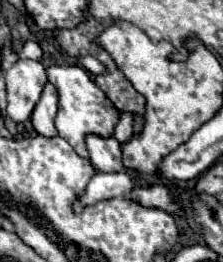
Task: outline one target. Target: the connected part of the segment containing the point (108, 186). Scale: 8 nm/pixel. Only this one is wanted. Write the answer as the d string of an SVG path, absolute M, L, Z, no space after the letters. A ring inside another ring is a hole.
M121 171L121 173L97 173L89 185L85 195L75 203L75 213L81 213L85 205L93 205L101 199L111 199L111 197L127 197L133 187L137 187L139 181L133 173Z

